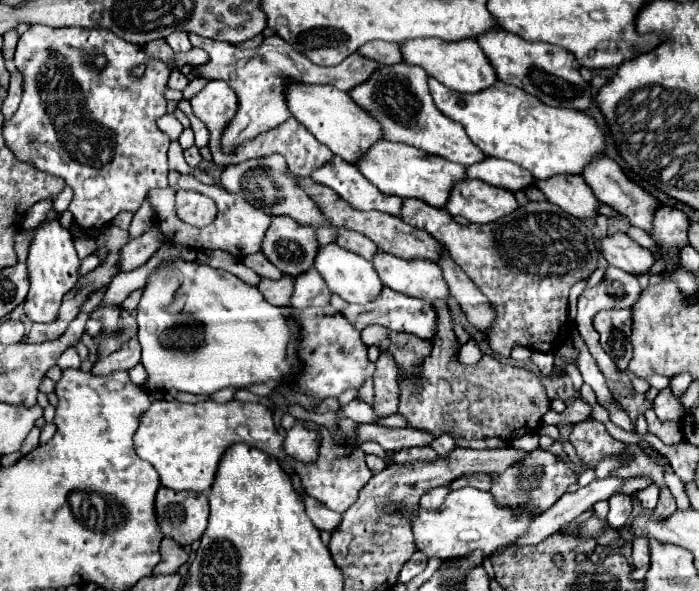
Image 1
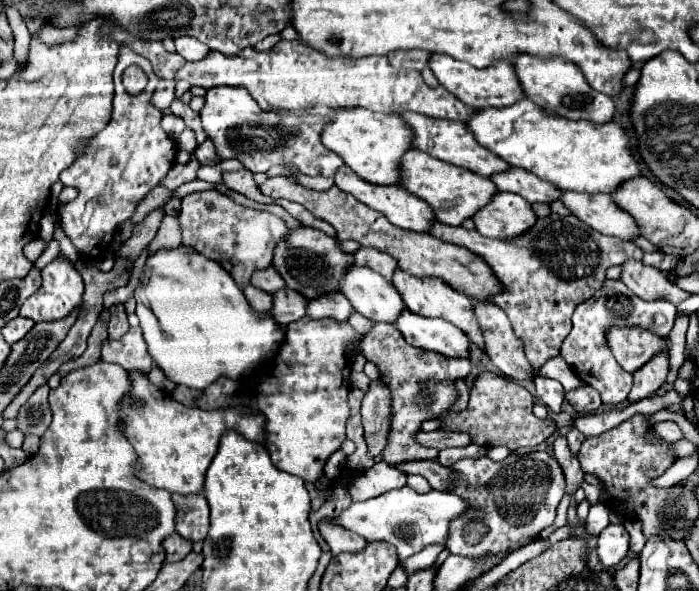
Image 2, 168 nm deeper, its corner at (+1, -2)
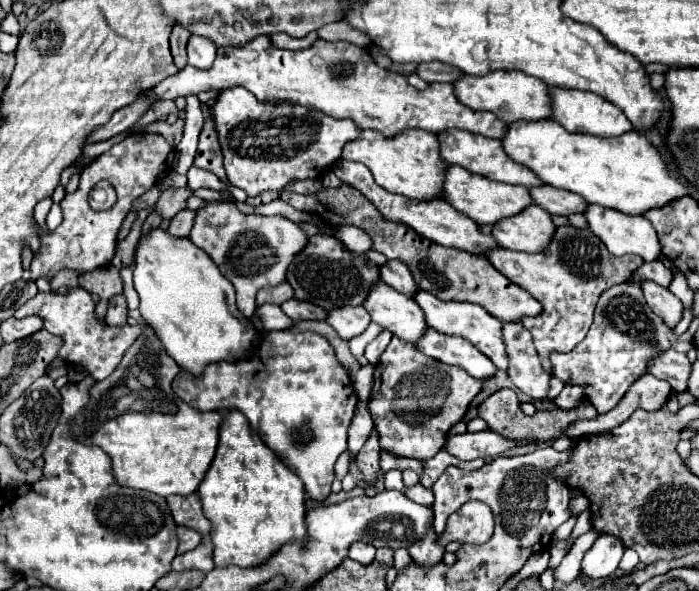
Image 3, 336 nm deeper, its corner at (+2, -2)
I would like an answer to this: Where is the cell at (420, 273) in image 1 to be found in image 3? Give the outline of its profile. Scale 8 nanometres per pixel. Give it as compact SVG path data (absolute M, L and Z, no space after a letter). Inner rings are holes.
M418 290L412 298L422 308L428 326L432 326L432 328L436 328L438 332L444 332L444 334L454 334L454 336L468 338L484 356L488 356L496 364L496 368L506 370L506 350L504 350L502 332L500 332L502 322L498 318L490 316L478 304L470 304L470 302L444 302L440 298L436 298L434 294L426 292L426 290Z

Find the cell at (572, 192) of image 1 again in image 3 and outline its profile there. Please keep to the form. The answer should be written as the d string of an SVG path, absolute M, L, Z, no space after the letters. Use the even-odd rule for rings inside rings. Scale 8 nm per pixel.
M594 204L586 206L584 216L588 220L588 228L606 244L610 254L614 254L614 256L638 254L646 262L658 258L658 254L660 254L658 236L656 236L656 230L652 228L652 224L646 218L632 216L632 214L622 214L622 212L614 210L614 208L602 208L602 206L594 206Z

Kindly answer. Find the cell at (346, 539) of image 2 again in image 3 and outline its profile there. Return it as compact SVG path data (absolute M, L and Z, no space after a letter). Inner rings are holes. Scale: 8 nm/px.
M354 542L348 550L348 556L360 564L370 564L374 560L374 554L376 554L376 548L366 544L366 542Z

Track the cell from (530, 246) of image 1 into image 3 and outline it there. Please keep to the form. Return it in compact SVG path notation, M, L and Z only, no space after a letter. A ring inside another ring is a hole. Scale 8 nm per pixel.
M570 224L558 226L550 244L542 252L528 254L528 252L516 252L496 246L492 250L486 250L484 256L510 282L528 290L542 304L542 312L538 316L532 318L524 316L520 324L532 334L534 346L540 356L540 364L544 372L548 372L550 376L552 376L550 354L570 352L586 336L598 296L610 286L626 282L628 274L644 262L634 254L626 254L626 256L610 254L604 242L598 236L594 236L588 228L580 230Z

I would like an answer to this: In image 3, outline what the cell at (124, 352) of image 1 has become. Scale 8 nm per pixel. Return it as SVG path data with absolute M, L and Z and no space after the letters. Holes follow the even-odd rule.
M68 288L68 294L58 294L58 292L40 292L36 294L32 300L28 300L14 316L16 318L26 318L26 316L40 316L44 322L44 328L52 334L58 334L64 338L64 346L58 352L58 358L62 358L64 362L70 364L80 364L86 366L86 370L90 372L92 378L96 380L104 380L108 378L118 362L122 360L122 356L126 354L126 350L134 344L134 340L142 334L142 324L136 326L108 326L104 322L98 322L94 318L94 300L92 296L84 290L84 288Z

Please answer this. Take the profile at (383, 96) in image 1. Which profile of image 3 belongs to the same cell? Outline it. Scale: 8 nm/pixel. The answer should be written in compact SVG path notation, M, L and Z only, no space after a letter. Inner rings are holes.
M444 130L442 134L436 134L436 136L438 136L438 142L440 142L440 156L448 164L460 164L460 166L464 166L466 170L470 170L474 174L486 176L490 180L506 182L506 184L522 184L526 188L542 184L542 180L538 180L538 176L532 174L532 170L528 170L520 164L514 164L506 156L506 152L502 150L500 140L486 138L486 136L480 136L480 134L470 134L466 130Z

